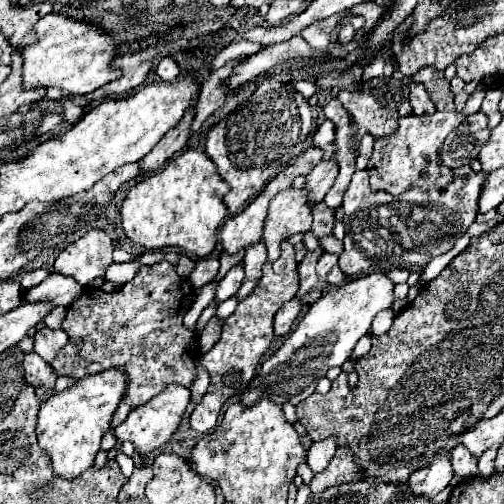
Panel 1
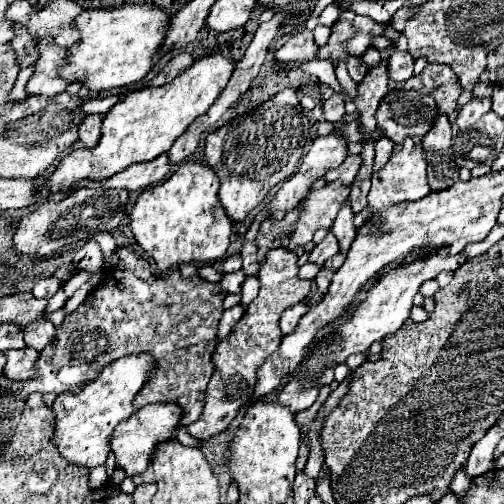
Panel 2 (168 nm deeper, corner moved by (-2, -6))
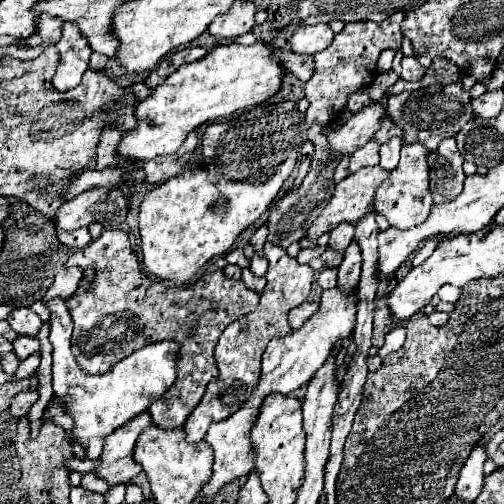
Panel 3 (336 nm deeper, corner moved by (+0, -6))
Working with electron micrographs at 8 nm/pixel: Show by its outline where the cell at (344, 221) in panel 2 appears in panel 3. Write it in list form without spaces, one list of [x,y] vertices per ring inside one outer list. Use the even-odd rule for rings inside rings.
[[[352,240],[348,244],[348,248],[344,250],[344,260],[342,260],[340,268],[338,268],[338,286],[346,294],[356,290],[356,284],[360,280],[360,264],[362,264],[360,244],[356,240]]]

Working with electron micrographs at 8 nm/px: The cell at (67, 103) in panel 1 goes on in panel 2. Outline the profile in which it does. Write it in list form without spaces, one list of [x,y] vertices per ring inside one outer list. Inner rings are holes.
[[[90,114],[78,128],[80,132],[80,142],[84,144],[84,148],[96,148],[98,140],[100,140],[100,124],[102,124],[104,116],[100,114]]]

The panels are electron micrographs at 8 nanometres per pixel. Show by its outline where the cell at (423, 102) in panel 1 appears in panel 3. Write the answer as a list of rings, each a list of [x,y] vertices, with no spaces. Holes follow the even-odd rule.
[[[444,138],[438,144],[438,150],[428,154],[428,168],[430,168],[430,192],[434,202],[442,204],[452,200],[462,192],[464,172],[462,172],[462,154],[456,148],[454,138]]]

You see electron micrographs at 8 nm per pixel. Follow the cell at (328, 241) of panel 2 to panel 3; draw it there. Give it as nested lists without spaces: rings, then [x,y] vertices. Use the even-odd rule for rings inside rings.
[[[350,222],[338,224],[336,228],[330,230],[328,248],[332,248],[332,250],[342,250],[342,248],[346,248],[346,244],[350,244],[352,238],[354,238],[354,224],[350,224]]]

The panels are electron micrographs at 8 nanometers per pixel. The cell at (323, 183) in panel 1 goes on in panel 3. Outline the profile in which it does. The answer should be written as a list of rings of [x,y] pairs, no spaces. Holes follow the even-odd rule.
[[[368,142],[366,146],[358,148],[352,156],[350,156],[350,164],[348,164],[348,174],[354,174],[360,168],[366,166],[378,166],[378,144],[376,142]]]

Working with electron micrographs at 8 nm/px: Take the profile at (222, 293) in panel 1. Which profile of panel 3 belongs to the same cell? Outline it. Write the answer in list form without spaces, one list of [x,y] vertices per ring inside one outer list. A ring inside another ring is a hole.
[[[260,226],[260,228],[252,234],[250,244],[252,244],[252,248],[256,250],[256,254],[260,254],[260,252],[262,252],[264,242],[266,242],[266,236],[268,236],[268,228],[266,228],[266,226]]]

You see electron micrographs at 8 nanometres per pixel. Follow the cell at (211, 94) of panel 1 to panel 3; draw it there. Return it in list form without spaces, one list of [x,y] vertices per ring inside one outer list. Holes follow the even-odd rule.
[[[192,130],[190,136],[184,140],[182,148],[170,156],[160,156],[158,160],[150,160],[150,164],[144,164],[142,168],[146,170],[146,182],[148,184],[162,184],[168,178],[176,176],[182,172],[186,162],[190,160],[194,148],[198,144],[198,130]]]

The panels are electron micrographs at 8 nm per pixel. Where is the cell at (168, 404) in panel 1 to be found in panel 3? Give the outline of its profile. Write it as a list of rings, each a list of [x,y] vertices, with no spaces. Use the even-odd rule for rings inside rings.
[[[142,412],[134,416],[130,422],[124,426],[116,428],[104,444],[104,452],[100,456],[102,464],[98,468],[98,476],[104,478],[108,484],[126,484],[130,482],[142,466],[134,460],[134,446],[138,436],[152,426],[152,416],[150,412]]]

